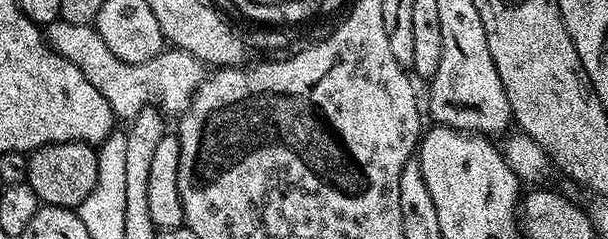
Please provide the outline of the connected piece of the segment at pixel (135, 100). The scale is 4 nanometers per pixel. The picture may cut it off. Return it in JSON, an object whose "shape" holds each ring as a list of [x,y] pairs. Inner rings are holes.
{"shape":[[[56,20],[45,27],[45,37],[55,53],[65,56],[77,64],[77,68],[81,68],[81,76],[85,76],[85,80],[89,80],[89,84],[93,84],[93,88],[97,88],[97,92],[109,100],[109,108],[119,120],[136,118],[152,104],[159,104],[155,102],[163,102],[161,110],[164,115],[184,114],[205,77],[204,63],[198,62],[189,52],[174,48],[164,49],[162,54],[148,62],[129,64],[109,52],[109,44],[101,40],[94,25]]]}

